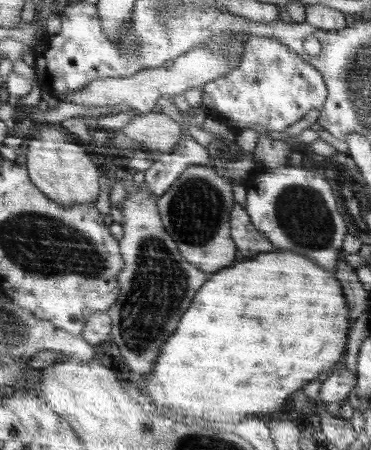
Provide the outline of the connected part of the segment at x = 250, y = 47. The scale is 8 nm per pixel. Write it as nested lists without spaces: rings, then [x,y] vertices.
[[[250,36],[245,41],[245,53],[242,55],[241,63],[222,78],[204,84],[203,94],[213,99],[213,107],[215,107],[213,114],[231,130],[239,133],[249,129],[251,125],[261,125],[268,131],[283,131],[297,123],[311,109],[325,105],[329,97],[329,89],[326,88],[326,80],[323,79],[322,72],[309,62],[309,58],[300,56],[298,52],[291,50],[287,44],[281,43],[278,39]]]

